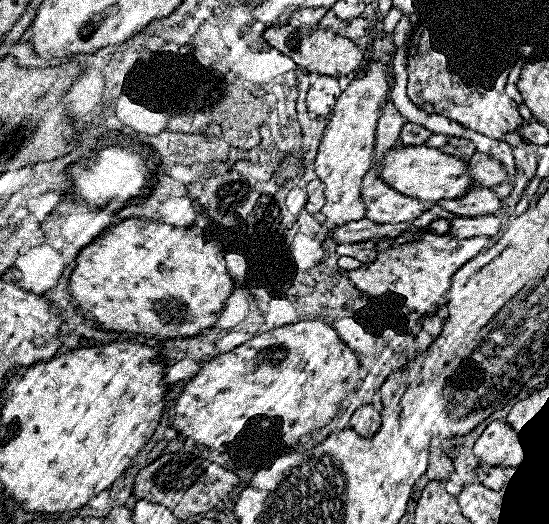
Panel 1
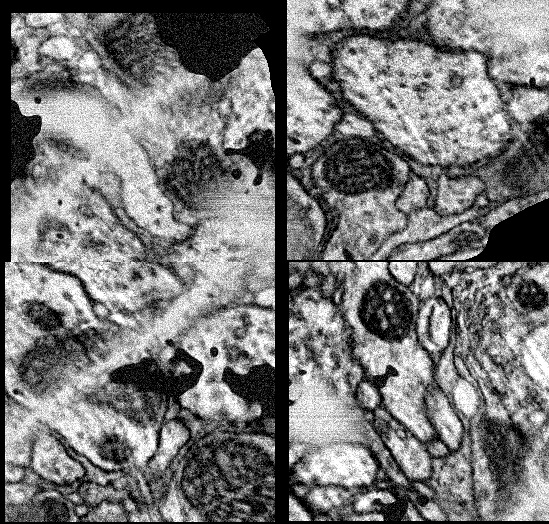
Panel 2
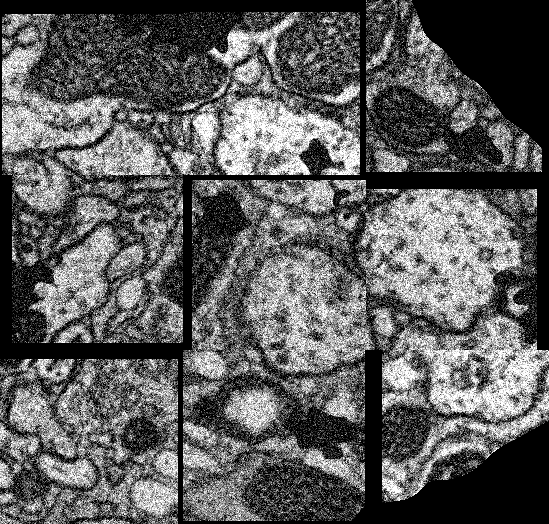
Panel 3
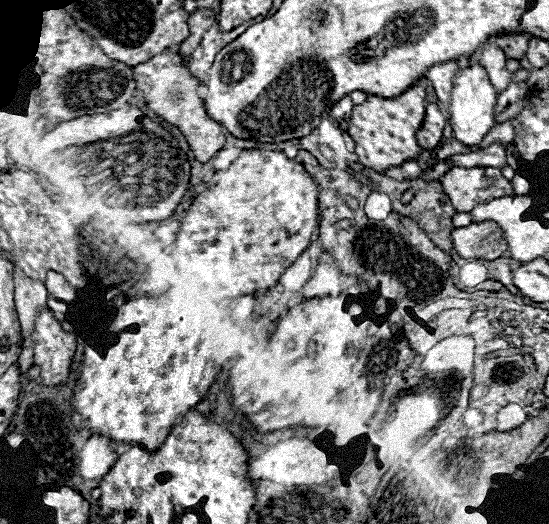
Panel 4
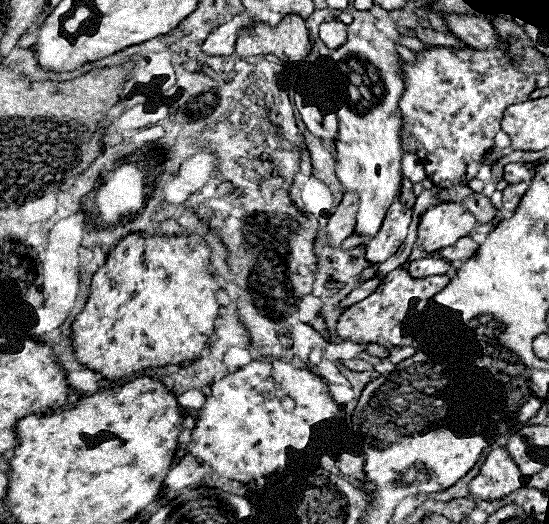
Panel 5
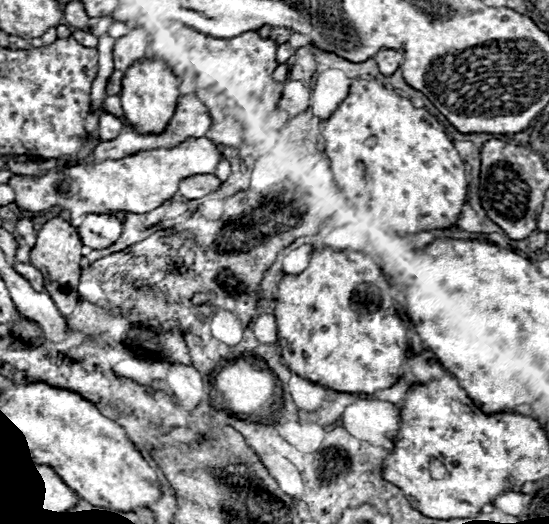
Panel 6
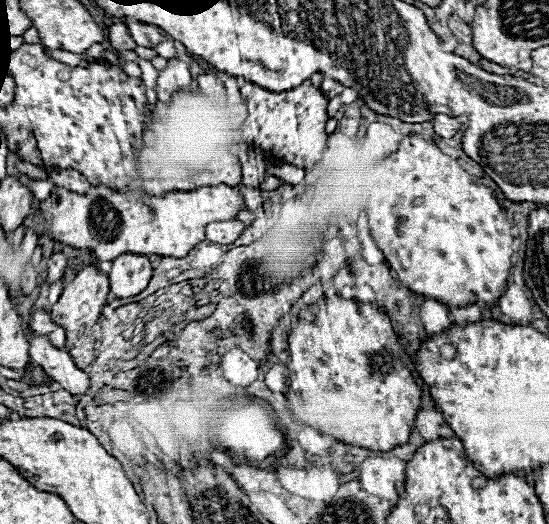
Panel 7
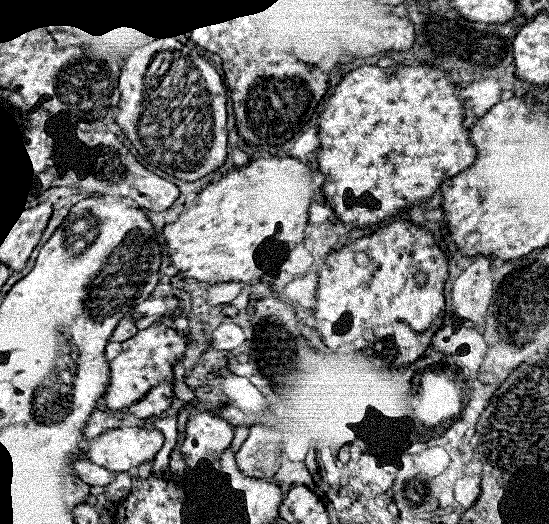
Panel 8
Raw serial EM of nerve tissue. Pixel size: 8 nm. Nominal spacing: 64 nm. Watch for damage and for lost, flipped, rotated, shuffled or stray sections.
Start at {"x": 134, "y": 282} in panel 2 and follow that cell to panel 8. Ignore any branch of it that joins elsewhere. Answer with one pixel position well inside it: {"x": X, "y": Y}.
{"x": 147, "y": 360}

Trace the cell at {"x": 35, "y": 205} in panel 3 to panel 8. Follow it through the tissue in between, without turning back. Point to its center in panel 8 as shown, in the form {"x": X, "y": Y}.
{"x": 117, "y": 449}

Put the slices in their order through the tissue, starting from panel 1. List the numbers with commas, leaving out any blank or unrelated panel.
1, 6, 7, 3, 5, 2, 4, 8

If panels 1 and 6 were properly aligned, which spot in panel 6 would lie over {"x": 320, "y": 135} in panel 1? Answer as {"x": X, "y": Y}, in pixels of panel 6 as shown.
{"x": 140, "y": 212}

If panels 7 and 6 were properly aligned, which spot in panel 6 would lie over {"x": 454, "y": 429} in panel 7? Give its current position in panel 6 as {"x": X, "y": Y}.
{"x": 440, "y": 363}

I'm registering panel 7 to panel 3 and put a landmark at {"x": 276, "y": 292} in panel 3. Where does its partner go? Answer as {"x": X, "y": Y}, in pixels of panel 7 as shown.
{"x": 322, "y": 329}

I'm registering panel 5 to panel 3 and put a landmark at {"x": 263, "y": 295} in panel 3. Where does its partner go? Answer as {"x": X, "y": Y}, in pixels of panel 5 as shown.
{"x": 187, "y": 286}

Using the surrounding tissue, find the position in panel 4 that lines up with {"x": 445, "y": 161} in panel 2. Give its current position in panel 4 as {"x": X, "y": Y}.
{"x": 85, "y": 355}

